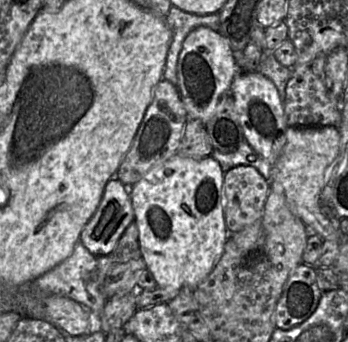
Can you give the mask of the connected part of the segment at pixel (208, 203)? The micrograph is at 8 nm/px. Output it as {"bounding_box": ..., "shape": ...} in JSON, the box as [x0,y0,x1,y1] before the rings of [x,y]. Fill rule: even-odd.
{"bounding_box":[128,154,230,291],"shape":[[[176,154],[154,166],[134,185],[128,186],[142,258],[159,287],[167,291],[195,289],[221,259],[230,234],[225,224],[223,207],[224,174],[220,164],[211,155],[192,158]]]}

